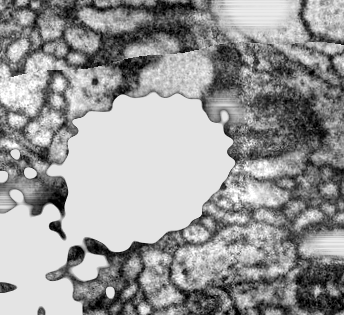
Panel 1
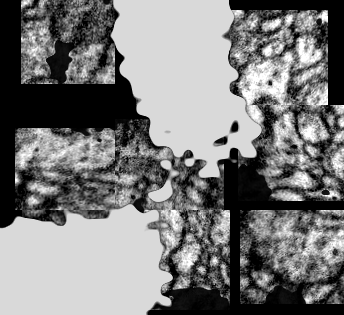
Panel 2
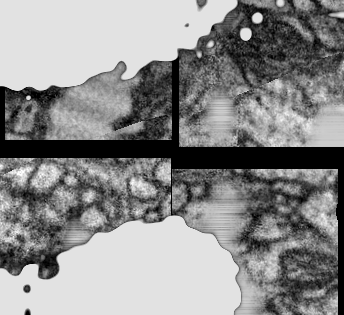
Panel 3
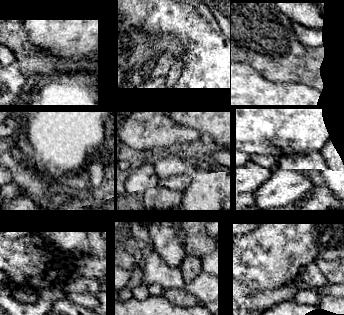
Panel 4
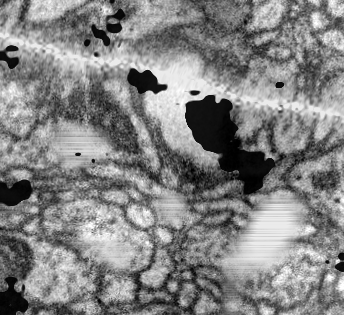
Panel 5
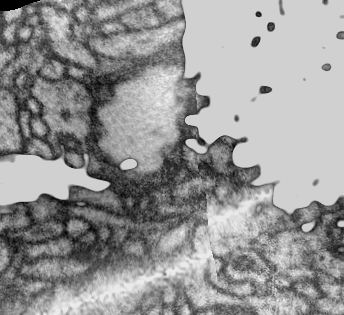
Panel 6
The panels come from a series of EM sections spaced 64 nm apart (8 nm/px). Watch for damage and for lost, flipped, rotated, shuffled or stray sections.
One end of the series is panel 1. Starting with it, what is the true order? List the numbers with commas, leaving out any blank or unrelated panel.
1, 6, 5, 2, 3, 4

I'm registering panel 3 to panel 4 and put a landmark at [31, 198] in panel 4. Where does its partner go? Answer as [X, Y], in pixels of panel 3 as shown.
[59, 177]

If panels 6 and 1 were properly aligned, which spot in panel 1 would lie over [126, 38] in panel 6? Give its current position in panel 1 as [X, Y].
[128, 14]

